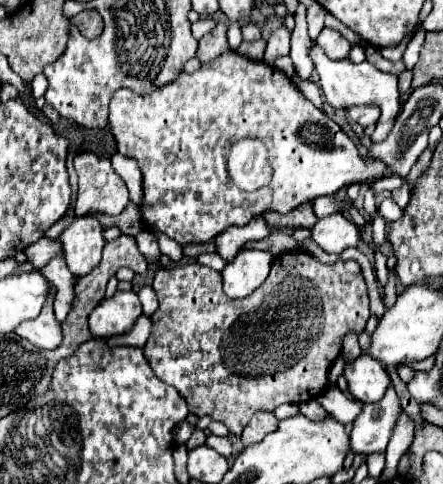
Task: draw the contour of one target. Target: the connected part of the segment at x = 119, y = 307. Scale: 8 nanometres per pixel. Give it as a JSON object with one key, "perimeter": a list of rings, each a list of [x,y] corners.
{"perimeter":[[[121,292],[111,300],[103,300],[89,318],[89,330],[95,338],[107,340],[111,336],[121,336],[133,330],[137,318],[143,314],[141,302],[135,292]]]}

